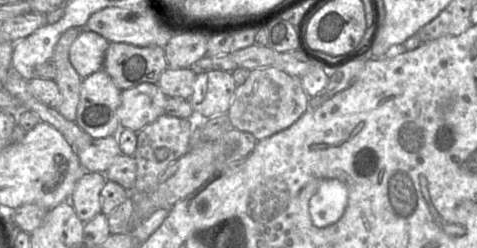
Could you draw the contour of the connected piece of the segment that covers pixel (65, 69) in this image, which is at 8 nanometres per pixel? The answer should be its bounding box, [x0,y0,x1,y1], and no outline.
[52,27,84,121]

